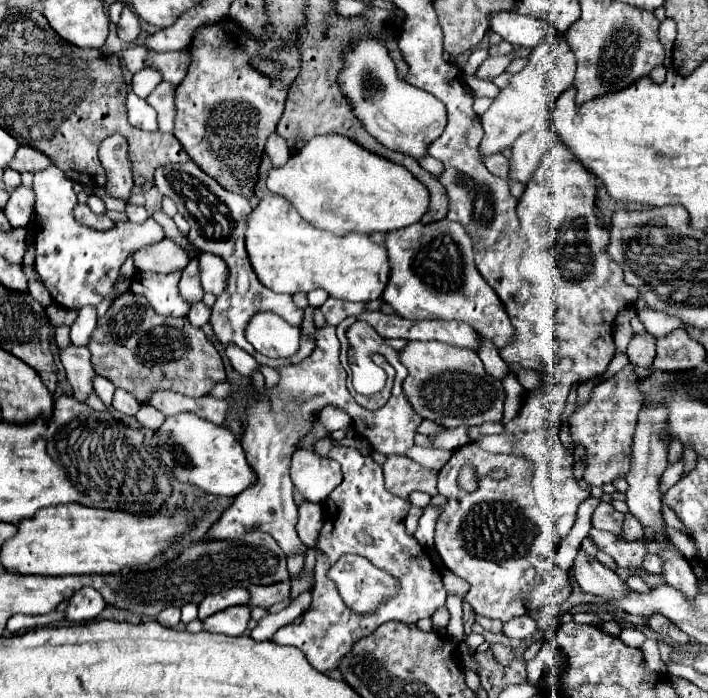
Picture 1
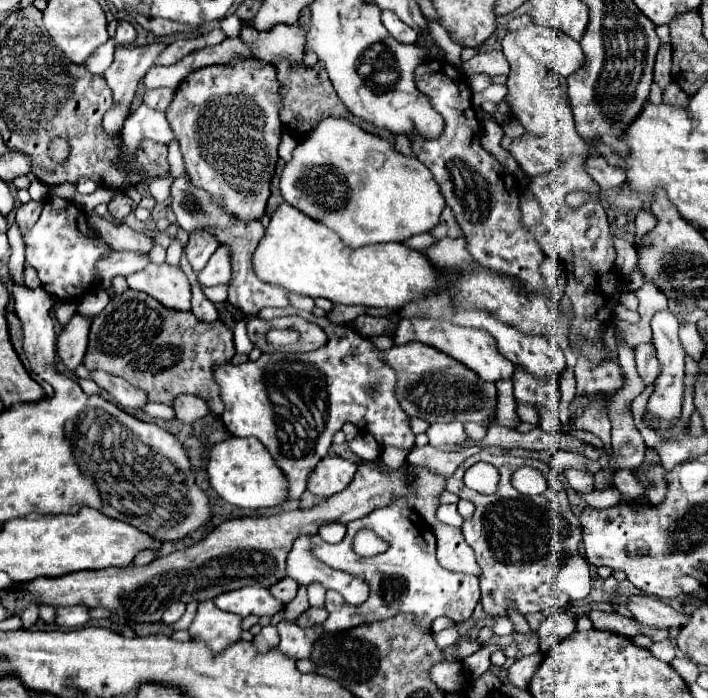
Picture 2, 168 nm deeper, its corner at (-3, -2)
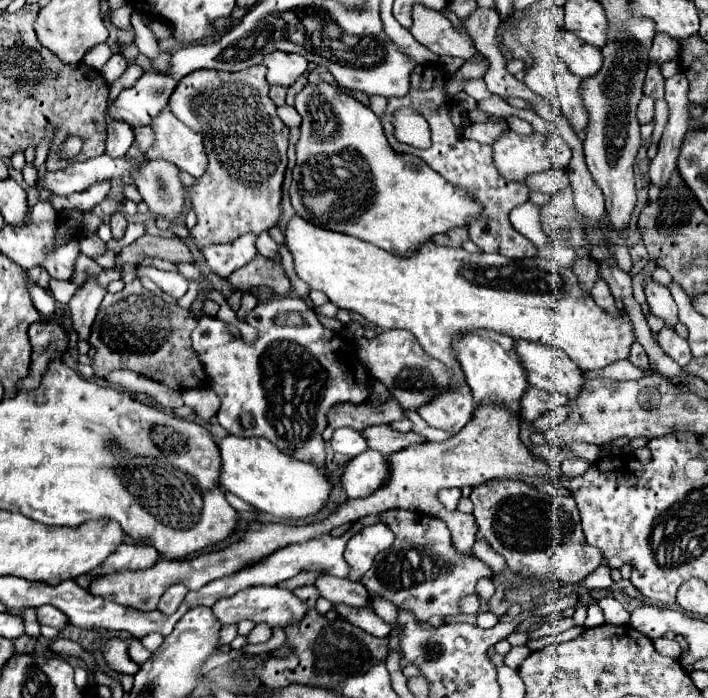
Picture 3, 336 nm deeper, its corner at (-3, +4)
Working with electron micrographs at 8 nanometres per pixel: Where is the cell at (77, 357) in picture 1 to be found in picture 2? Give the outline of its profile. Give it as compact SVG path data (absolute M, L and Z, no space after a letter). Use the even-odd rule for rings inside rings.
M75 314L57 338L57 356L71 372L75 372L75 368L83 362L87 350L89 326L91 326L89 318Z

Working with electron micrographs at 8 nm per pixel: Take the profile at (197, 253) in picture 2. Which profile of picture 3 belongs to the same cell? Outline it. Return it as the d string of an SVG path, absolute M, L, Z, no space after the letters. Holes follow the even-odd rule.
M251 66L241 72L217 72L217 70L197 70L179 80L171 100L169 110L179 116L195 132L201 132L205 140L205 152L209 156L209 168L205 176L189 190L191 206L197 214L197 226L191 230L193 240L199 250L211 244L221 244L223 240L235 240L241 234L269 232L277 226L281 216L281 196L283 178L287 170L287 144L289 130L281 124L277 116L277 106L269 98L269 84L265 80L265 66Z

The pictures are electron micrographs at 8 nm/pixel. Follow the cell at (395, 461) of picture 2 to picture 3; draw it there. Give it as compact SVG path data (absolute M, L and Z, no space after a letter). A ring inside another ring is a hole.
M379 424L379 426L367 426L361 430L361 436L367 440L367 446L371 450L377 450L385 456L395 454L403 448L407 448L409 444L417 444L417 442L425 442L423 436L415 434L415 432L395 432L391 430L387 424Z

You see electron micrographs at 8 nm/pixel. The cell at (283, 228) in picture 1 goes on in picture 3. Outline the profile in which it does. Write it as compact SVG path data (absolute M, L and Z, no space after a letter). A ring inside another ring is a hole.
M293 216L293 220L287 226L285 246L293 254L297 276L303 282L307 282L311 290L321 290L337 308L357 312L365 320L369 320L371 324L383 330L391 330L391 328L411 330L415 338L419 340L419 344L423 346L423 350L431 358L437 358L439 362L443 362L453 372L449 390L441 392L437 398L429 400L417 410L419 416L429 426L441 428L449 434L457 434L473 418L473 412L477 406L465 382L465 374L461 372L461 366L457 358L453 356L453 350L451 350L453 336L461 336L473 330L501 332L505 336L511 336L513 340L529 340L537 344L545 344L553 350L561 350L581 370L601 370L617 360L629 358L631 346L635 342L633 324L627 312L619 310L619 314L613 316L605 312L603 308L599 308L595 300L591 298L591 292L579 286L579 280L573 274L573 270L563 268L553 260L545 260L537 256L513 260L501 254L483 254L483 252L469 254L463 248L443 248L433 242L425 244L425 248L421 248L417 256L401 260L399 256L393 256L355 236L339 234L333 230L313 226L311 222L303 222L299 216Z

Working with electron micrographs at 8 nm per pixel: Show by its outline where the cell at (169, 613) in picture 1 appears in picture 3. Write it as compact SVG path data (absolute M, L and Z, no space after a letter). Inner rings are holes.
M175 584L175 586L167 588L165 594L159 600L159 610L165 612L165 614L173 614L179 608L181 600L185 598L185 594L187 594L187 588L183 584Z

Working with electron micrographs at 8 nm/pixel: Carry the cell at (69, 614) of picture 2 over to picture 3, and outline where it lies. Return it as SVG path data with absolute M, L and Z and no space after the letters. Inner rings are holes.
M53 606L37 608L37 622L53 626L53 628L65 628L69 624L69 620L65 620L63 612L57 612L57 608L53 608Z

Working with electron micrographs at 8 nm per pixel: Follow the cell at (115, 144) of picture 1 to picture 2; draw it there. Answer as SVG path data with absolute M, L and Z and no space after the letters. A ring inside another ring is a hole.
M117 192L109 202L109 212L117 222L123 222L123 218L131 212L131 208L133 208L133 200L127 198L125 192Z

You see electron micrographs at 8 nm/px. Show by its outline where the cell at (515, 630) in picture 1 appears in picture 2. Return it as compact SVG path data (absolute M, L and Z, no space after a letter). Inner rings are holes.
M495 618L495 626L493 626L493 632L497 636L509 636L515 632L515 624L511 618Z

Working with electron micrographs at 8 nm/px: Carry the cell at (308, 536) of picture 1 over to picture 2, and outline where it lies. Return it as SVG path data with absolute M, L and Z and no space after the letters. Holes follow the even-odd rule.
M325 524L325 526L321 526L317 532L319 532L319 536L321 536L325 542L335 544L335 542L341 540L341 536L345 536L345 526L343 526L343 524Z

